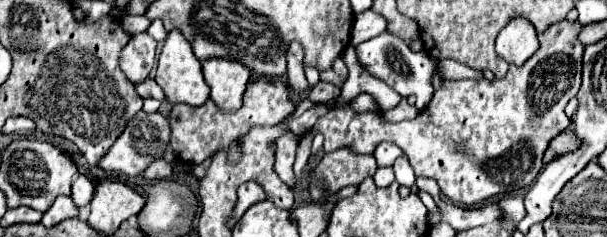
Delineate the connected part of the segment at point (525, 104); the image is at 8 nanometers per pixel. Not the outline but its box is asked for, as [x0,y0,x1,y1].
[313,21,583,205]

